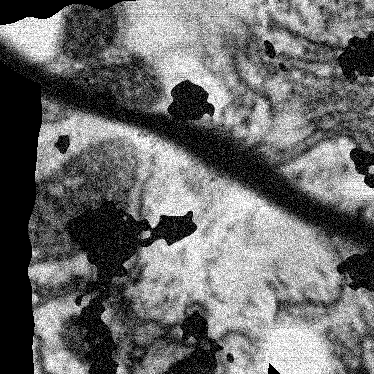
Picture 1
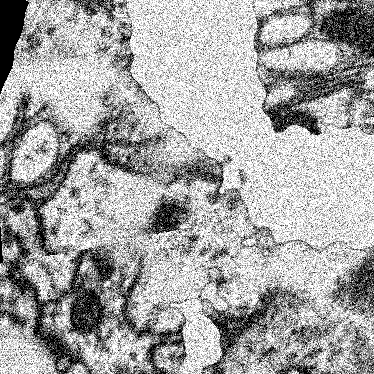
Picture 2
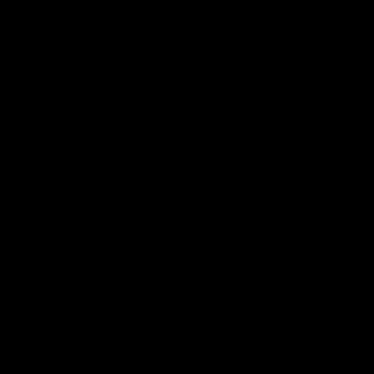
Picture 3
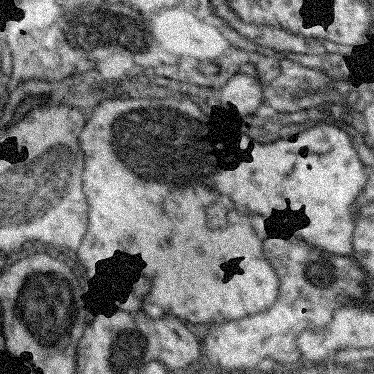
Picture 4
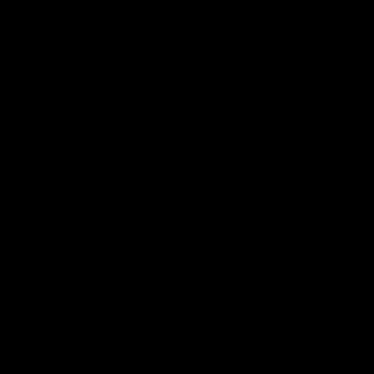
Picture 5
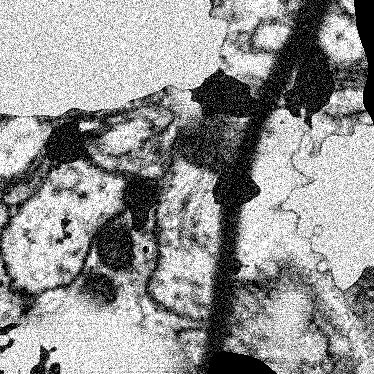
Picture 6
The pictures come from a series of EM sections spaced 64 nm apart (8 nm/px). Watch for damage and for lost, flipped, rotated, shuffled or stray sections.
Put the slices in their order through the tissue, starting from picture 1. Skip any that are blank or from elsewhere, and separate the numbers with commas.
1, 4, 2, 6

